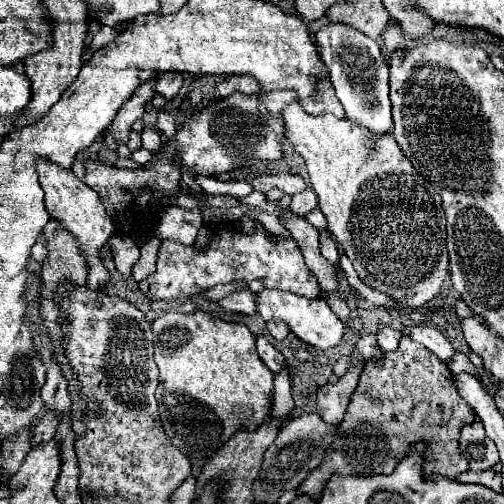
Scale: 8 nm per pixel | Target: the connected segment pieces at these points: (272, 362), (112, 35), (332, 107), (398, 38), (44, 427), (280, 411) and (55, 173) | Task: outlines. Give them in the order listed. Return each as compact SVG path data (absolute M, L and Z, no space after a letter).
M256 336L256 344L258 344L258 354L260 354L262 362L264 362L274 374L280 372L286 362L284 362L284 356L274 348L274 344L272 344L266 336Z
M102 26L100 32L94 35L93 40L90 43L90 50L86 51L82 56L82 62L86 63L90 60L92 53L94 53L98 48L103 48L110 42L115 40L118 35L116 34L113 27Z
M326 78L326 80L320 80L320 82L316 84L316 90L314 90L314 94L312 94L308 100L298 99L300 105L301 100L302 108L304 108L308 114L312 114L312 116L330 112L330 114L334 114L334 116L338 118L345 117L342 104L338 104L338 100L336 100L336 96L334 96L334 86L330 84L328 78Z
M386 28L386 32L382 34L382 40L384 40L384 46L386 46L386 52L382 52L386 58L390 58L392 54L398 54L406 48L406 42L404 42L404 36L402 36L402 30L400 28Z
M52 412L44 414L42 420L38 420L38 424L36 424L36 428L34 428L34 434L32 434L32 446L50 442L50 440L54 438L56 426L58 426L58 418L56 418L56 414L52 414Z
M284 368L274 376L274 406L272 414L282 418L294 410L294 400L291 394L291 380L289 370Z
M38 160L38 176L40 176L40 184L46 192L46 208L48 208L50 216L58 218L66 230L76 234L80 248L84 250L84 256L90 266L86 284L92 290L102 290L104 284L108 282L108 270L102 264L98 250L102 244L106 244L106 240L114 234L116 228L114 228L112 218L106 214L106 208L104 208L98 192L92 190L90 186L86 186L78 176L74 176L72 170L66 172L66 168L62 168L60 164L50 164L50 160Z

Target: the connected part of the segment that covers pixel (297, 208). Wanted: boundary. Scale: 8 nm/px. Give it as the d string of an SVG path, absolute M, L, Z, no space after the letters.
M308 186L304 192L292 196L292 200L290 200L290 204L288 204L288 212L290 212L292 216L306 216L312 208L316 208L316 204L318 204L318 196L316 196L316 192Z

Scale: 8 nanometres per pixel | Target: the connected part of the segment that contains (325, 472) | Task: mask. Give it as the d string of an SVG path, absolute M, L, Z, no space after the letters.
M402 336L398 346L398 350L386 352L366 364L338 428L338 440L328 448L324 464L300 484L304 494L318 498L322 486L334 472L358 476L390 474L404 458L408 444L418 440L430 442L424 464L426 476L436 472L456 478L468 470L466 458L458 448L458 436L462 426L474 422L474 412L456 392L452 372L426 346L408 336Z

